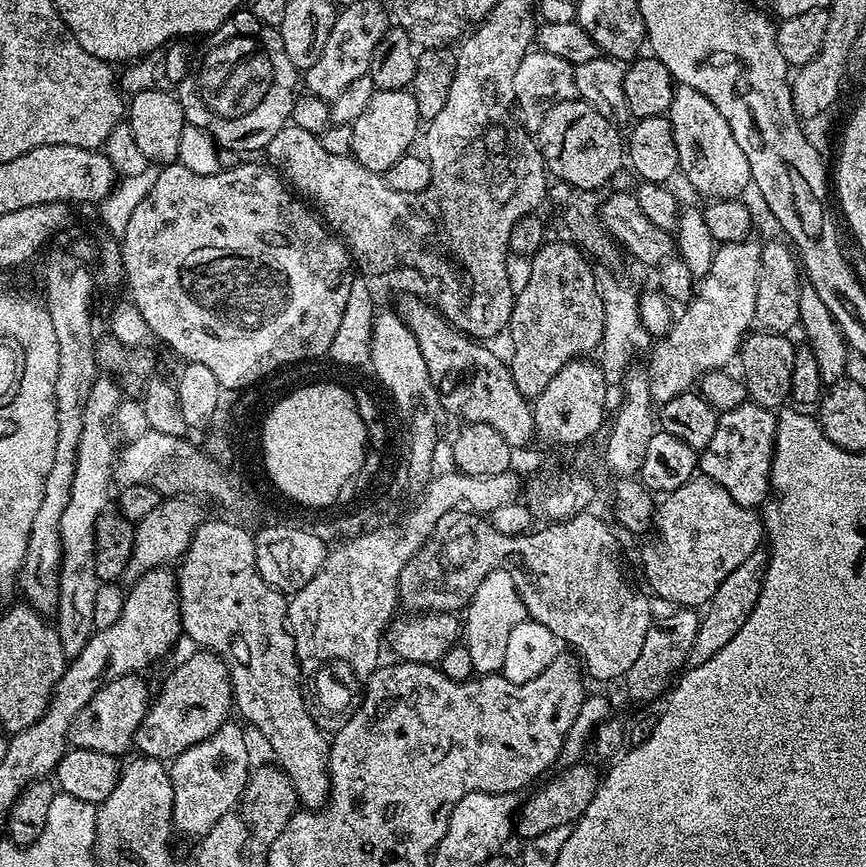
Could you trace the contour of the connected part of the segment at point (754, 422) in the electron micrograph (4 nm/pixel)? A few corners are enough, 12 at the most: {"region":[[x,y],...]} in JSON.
{"region":[[721,411],[698,468],[743,508],[770,495],[777,413]]}

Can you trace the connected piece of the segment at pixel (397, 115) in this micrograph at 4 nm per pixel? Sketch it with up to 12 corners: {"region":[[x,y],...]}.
{"region":[[378,90],[352,126],[351,155],[383,174],[422,121],[411,91]]}

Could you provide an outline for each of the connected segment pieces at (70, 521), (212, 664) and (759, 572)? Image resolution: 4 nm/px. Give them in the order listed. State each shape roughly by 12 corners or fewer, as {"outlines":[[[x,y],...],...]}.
{"outlines":[[[108,374],[86,402],[54,627],[82,654],[102,581],[96,519],[109,507],[122,399]],[[196,650],[165,678],[132,739],[171,762],[233,708],[227,666]],[[767,551],[724,579],[703,609],[688,668],[710,662],[758,602]]]}

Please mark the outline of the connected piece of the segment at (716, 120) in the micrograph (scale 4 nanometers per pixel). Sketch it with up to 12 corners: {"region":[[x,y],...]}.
{"region":[[682,84],[666,115],[679,171],[709,201],[752,184],[726,118]]}

